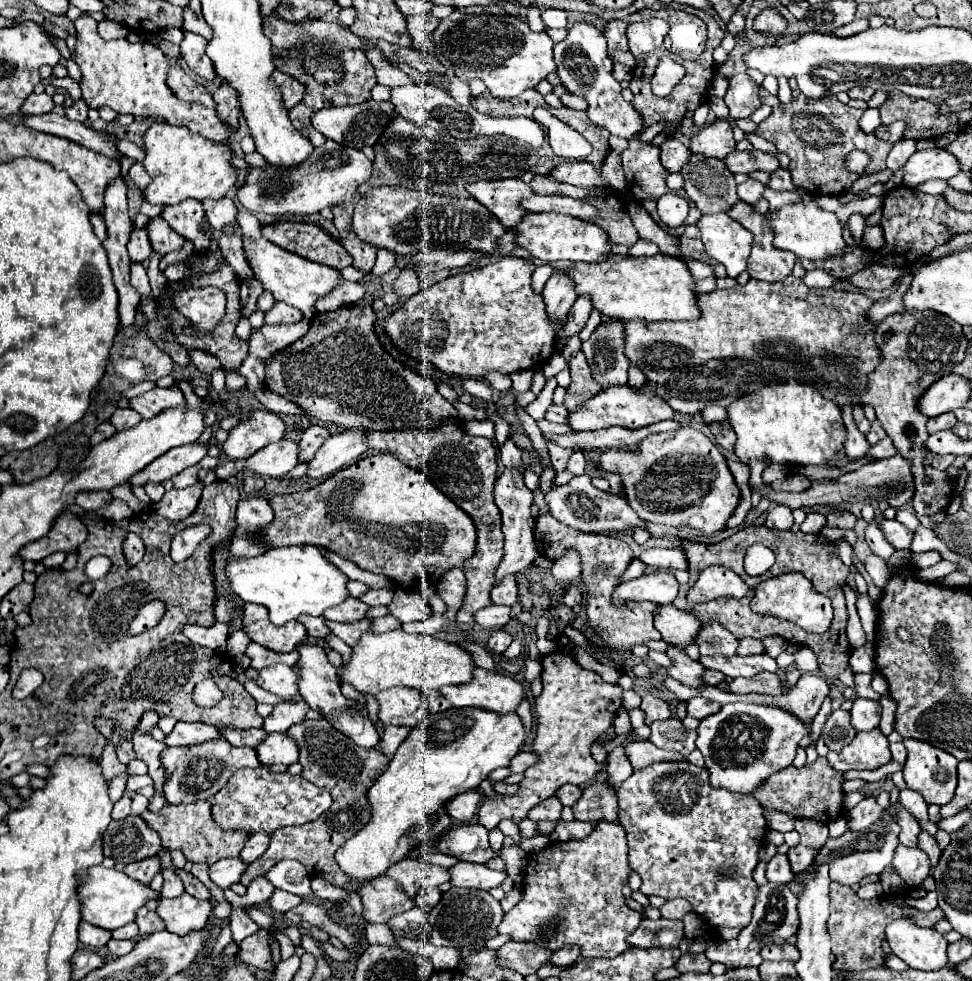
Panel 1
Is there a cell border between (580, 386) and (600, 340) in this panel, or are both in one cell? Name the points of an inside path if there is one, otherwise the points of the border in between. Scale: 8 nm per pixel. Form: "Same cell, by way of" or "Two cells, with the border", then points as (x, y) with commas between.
Two cells, with the border (581, 350), (591, 368), (592, 378), (600, 384), (602, 391)

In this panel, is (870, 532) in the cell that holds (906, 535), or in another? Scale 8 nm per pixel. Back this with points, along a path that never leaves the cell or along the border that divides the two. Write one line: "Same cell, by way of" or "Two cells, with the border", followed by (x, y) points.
Two cells, with the border (878, 522), (882, 534), (894, 546), (896, 551)

